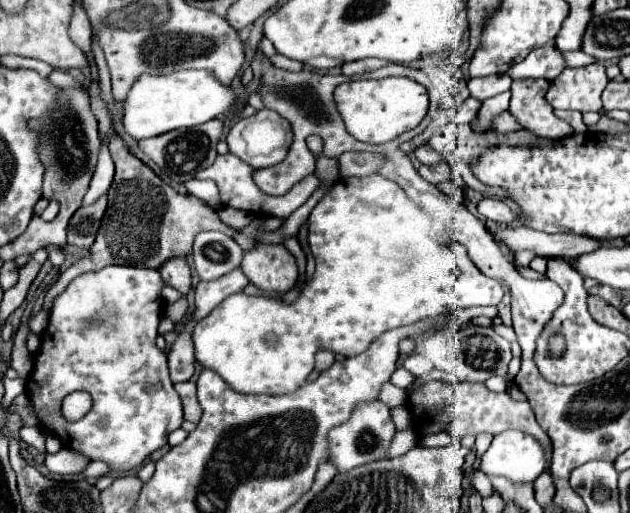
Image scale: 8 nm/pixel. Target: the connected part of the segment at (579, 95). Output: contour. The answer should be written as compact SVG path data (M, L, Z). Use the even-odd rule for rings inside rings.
M603 63L575 69L567 67L555 81L551 81L547 101L551 103L551 107L577 109L581 113L599 111L603 107L601 93L607 83L609 77L605 79Z

